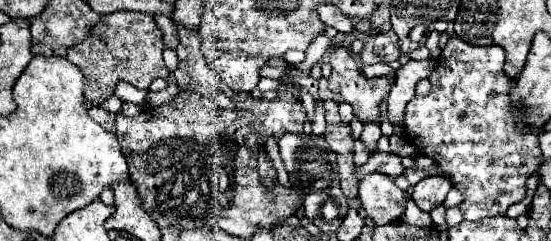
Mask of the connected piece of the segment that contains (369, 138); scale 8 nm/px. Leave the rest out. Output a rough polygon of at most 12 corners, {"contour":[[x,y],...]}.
{"contour":[[366,122],[362,142],[370,152],[376,150],[376,142],[382,136],[380,124]]}

